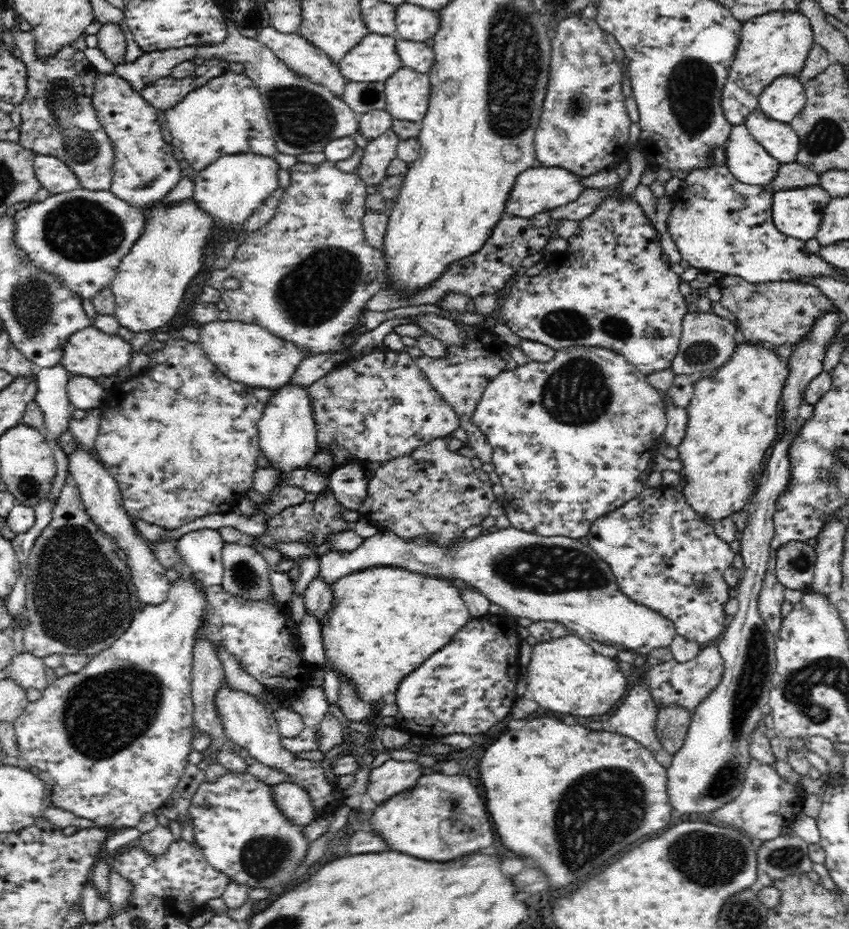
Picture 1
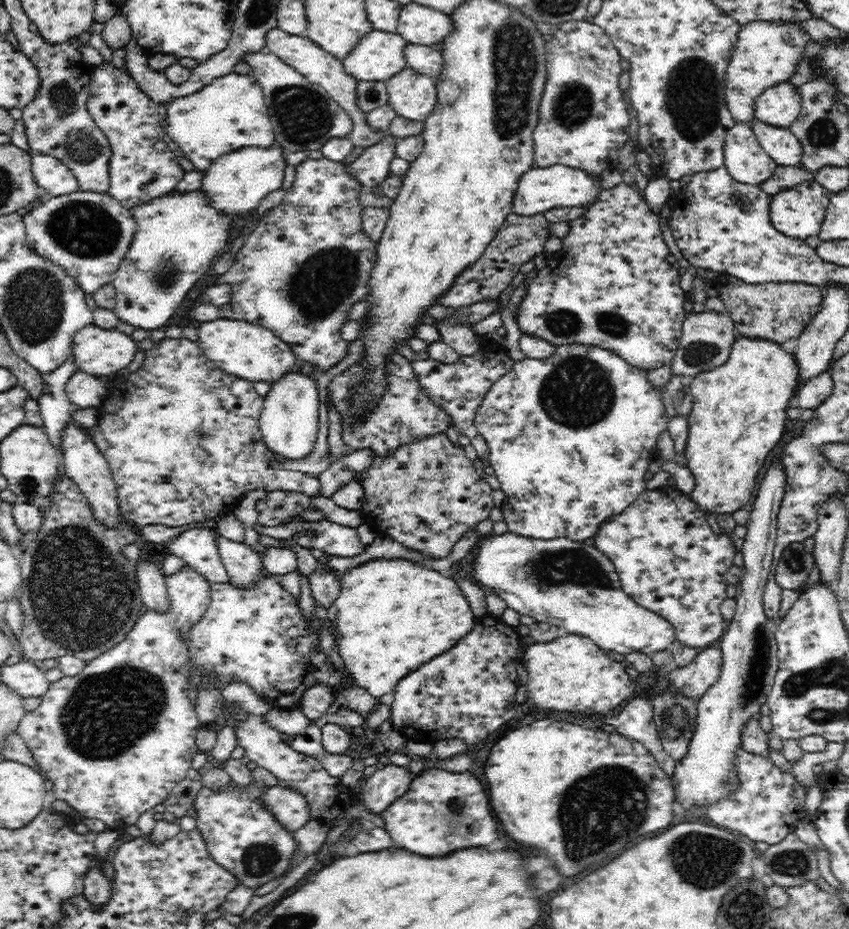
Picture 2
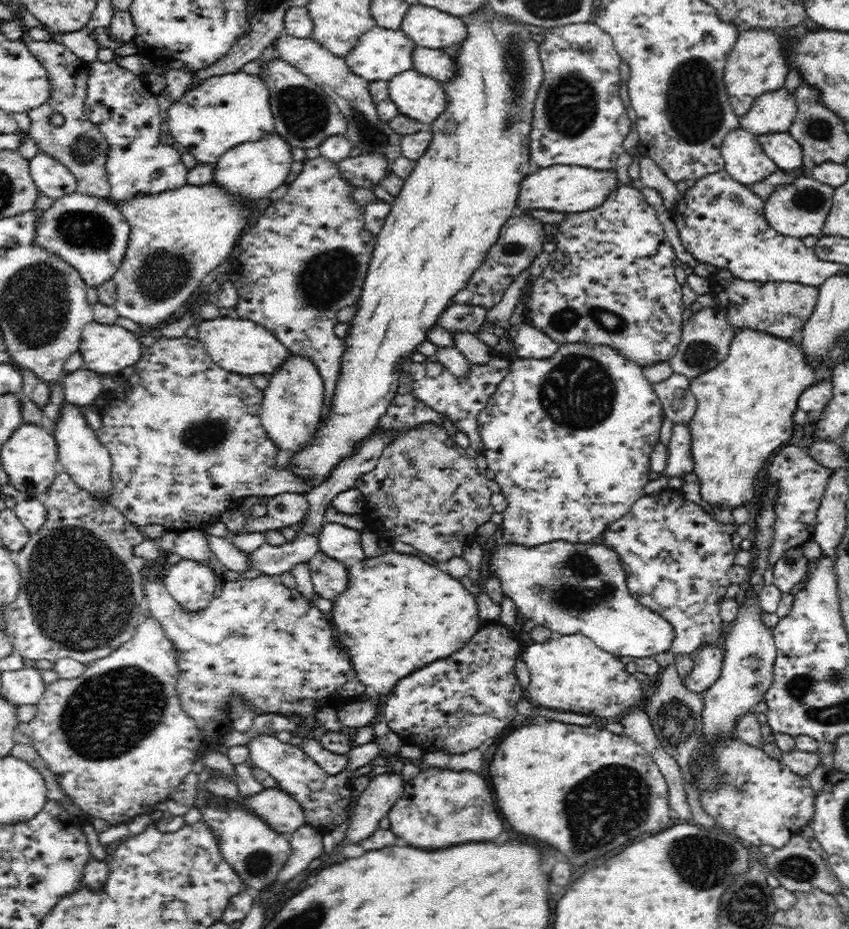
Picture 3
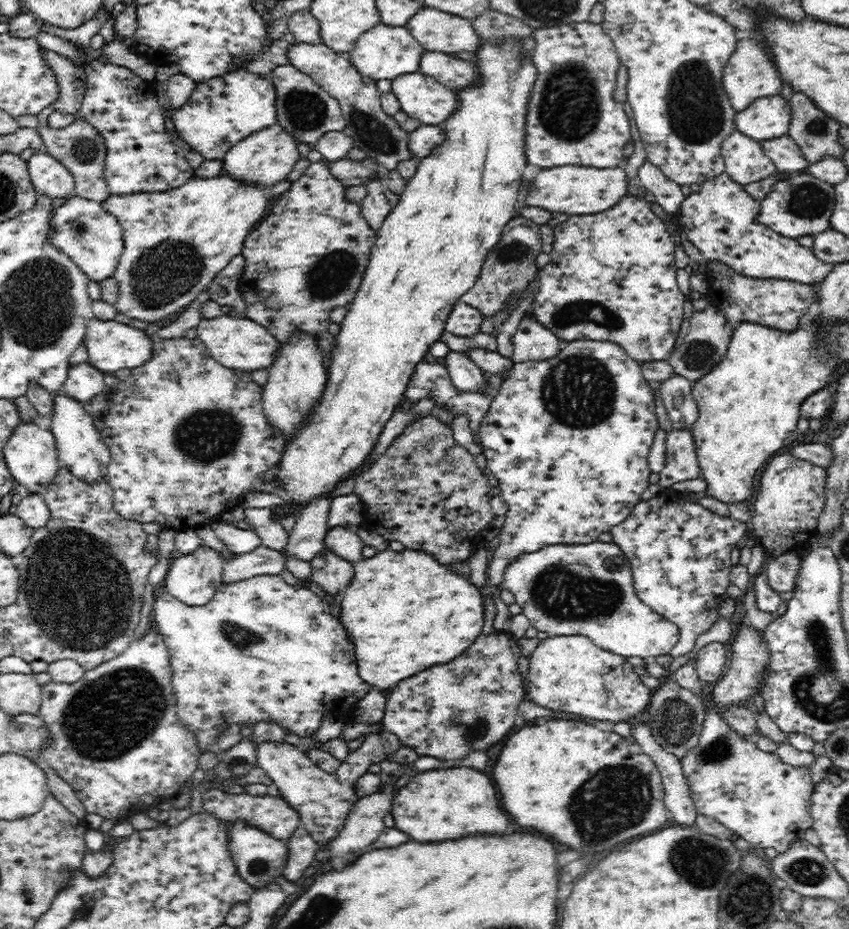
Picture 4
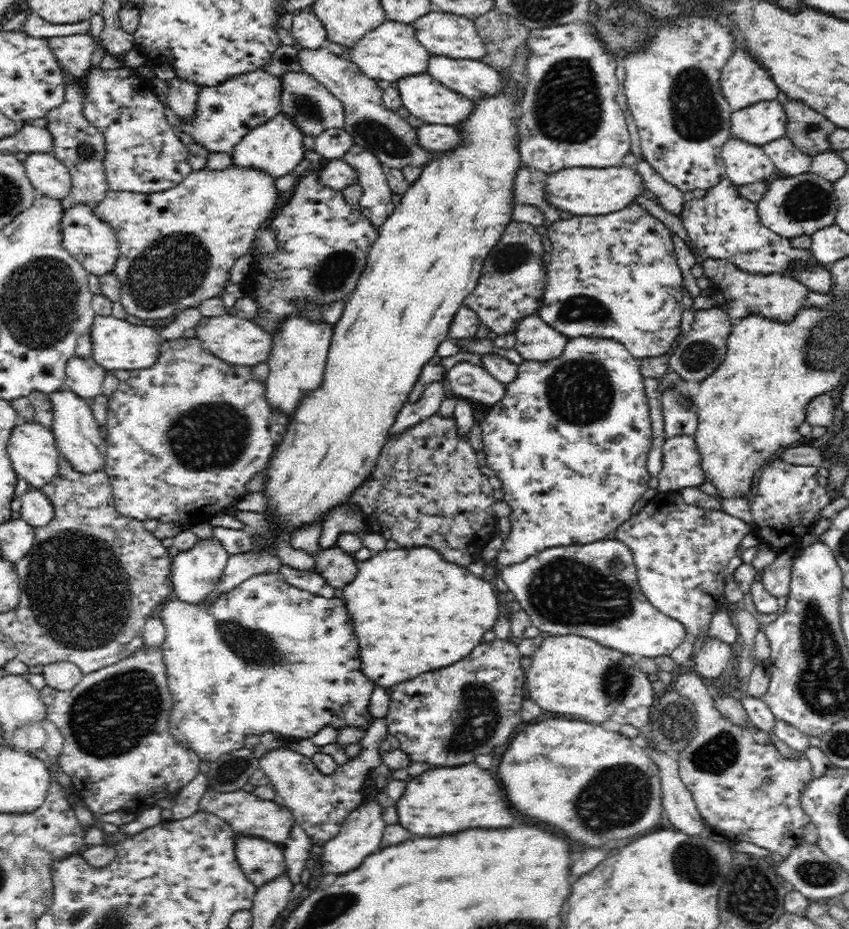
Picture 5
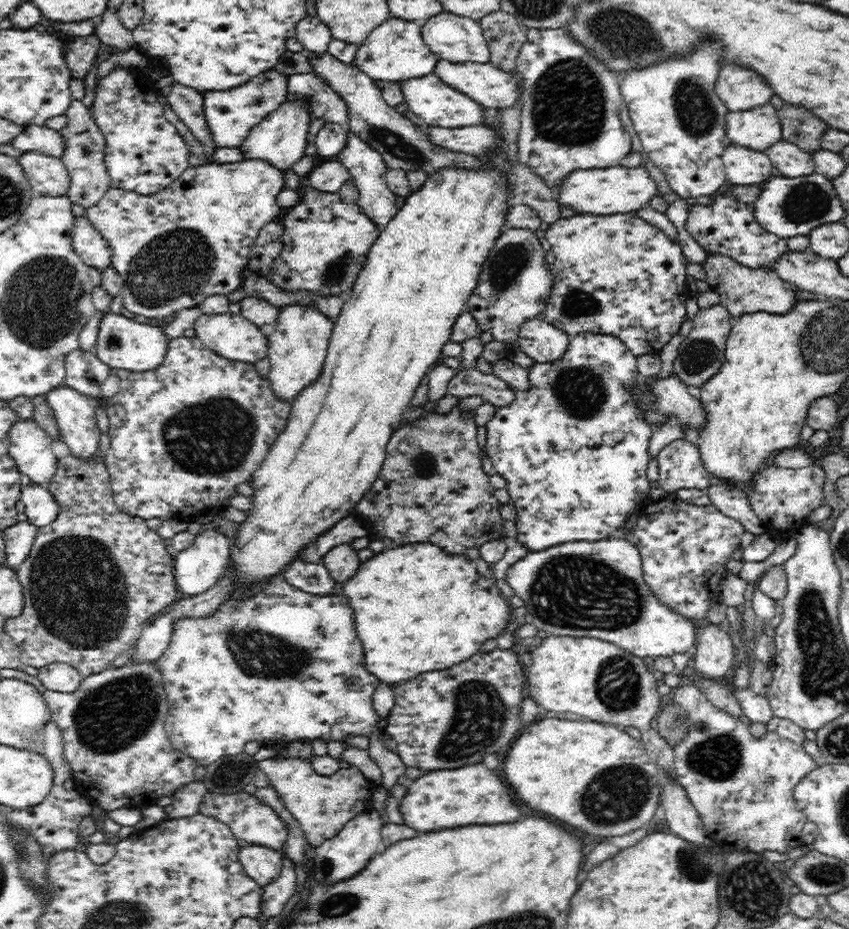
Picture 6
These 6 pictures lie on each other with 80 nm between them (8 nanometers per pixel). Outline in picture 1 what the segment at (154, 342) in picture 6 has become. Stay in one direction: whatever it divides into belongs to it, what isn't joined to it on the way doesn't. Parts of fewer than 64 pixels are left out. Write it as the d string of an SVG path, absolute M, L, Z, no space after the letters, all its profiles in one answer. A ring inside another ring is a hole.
M92 324L70 335L62 346L58 365L64 366L70 376L98 378L115 374L120 368L129 366L130 360L132 360L132 345L128 341L124 341L117 334L108 335Z

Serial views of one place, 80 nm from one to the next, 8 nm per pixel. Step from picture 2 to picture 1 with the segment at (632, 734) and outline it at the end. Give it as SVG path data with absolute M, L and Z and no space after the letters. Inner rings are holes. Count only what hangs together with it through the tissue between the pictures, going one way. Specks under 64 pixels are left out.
M645 677L642 683L638 683L627 692L623 704L620 704L615 714L608 718L608 722L612 724L614 732L644 745L656 757L658 763L668 767L672 755L656 736L656 719L657 709L651 700L648 678Z

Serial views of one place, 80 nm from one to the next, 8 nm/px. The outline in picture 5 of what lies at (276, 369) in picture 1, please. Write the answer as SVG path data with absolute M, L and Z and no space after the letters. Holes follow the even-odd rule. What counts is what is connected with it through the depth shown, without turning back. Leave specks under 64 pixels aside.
M229 313L202 317L195 326L196 336L202 341L203 347L215 357L228 365L253 367L268 362L273 348L272 334L252 320Z

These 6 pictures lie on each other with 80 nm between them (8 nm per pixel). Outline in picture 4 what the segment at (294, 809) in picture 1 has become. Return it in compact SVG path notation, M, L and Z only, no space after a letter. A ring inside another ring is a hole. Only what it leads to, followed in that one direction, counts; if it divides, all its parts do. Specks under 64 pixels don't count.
M208 789L202 793L202 806L207 812L211 812L227 822L245 819L245 822L253 823L253 826L261 828L266 831L266 834L273 835L278 840L294 839L296 830L301 830L299 814L281 795L279 797L268 794L254 796L246 792L229 794L220 789Z

